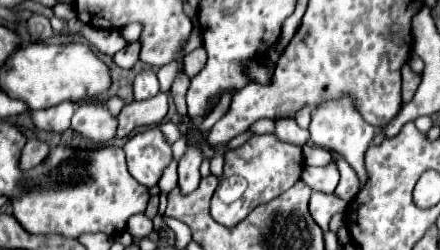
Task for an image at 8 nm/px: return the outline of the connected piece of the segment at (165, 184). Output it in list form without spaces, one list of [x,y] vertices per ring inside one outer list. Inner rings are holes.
[[[173,158],[171,164],[163,170],[163,176],[161,176],[161,180],[159,180],[159,188],[161,188],[163,192],[169,192],[169,190],[175,188],[175,186],[177,186],[177,160]]]

